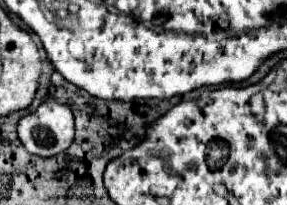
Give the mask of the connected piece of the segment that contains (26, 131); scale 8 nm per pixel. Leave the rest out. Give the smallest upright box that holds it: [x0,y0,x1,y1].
[18,100,74,156]

